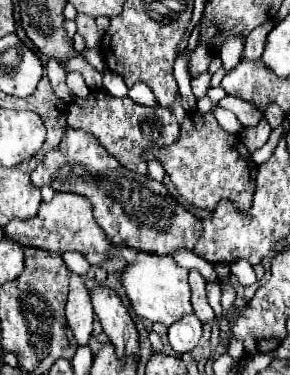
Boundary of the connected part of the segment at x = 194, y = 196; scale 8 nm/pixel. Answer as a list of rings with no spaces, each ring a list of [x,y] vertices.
[[[189,112],[181,122],[181,136],[177,142],[165,148],[153,148],[143,158],[159,158],[179,194],[195,208],[213,212],[221,200],[233,202],[239,214],[247,214],[251,208],[255,182],[249,174],[249,160],[239,152],[239,136],[225,132],[211,112]]]

